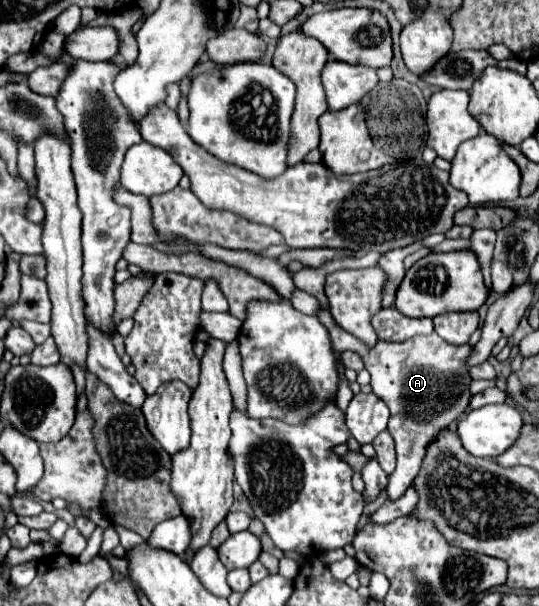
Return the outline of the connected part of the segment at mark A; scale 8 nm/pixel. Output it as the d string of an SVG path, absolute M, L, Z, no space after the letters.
M321 310L319 320L325 324L331 348L337 354L346 350L357 350L363 356L365 370L371 374L373 392L387 404L391 410L389 416L389 434L395 440L397 448L397 468L389 476L387 494L391 500L397 500L407 486L413 484L415 476L421 470L423 456L427 456L429 444L437 440L437 436L447 430L455 420L459 420L471 400L471 392L463 390L465 384L471 382L467 360L473 354L473 346L451 346L443 342L435 332L429 336L415 336L405 342L377 342L375 348L367 350L355 336L347 334L339 328L331 314Z

